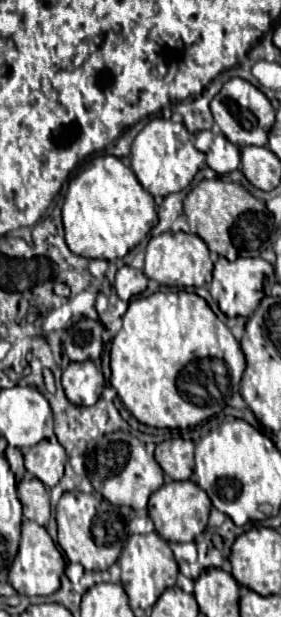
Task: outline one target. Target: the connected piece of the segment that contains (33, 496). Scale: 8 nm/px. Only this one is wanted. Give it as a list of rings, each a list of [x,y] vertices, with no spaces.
[[[25,478],[17,486],[18,499],[23,504],[23,516],[37,522],[39,526],[45,526],[51,516],[51,504],[49,504],[49,490],[41,480],[37,478]]]

